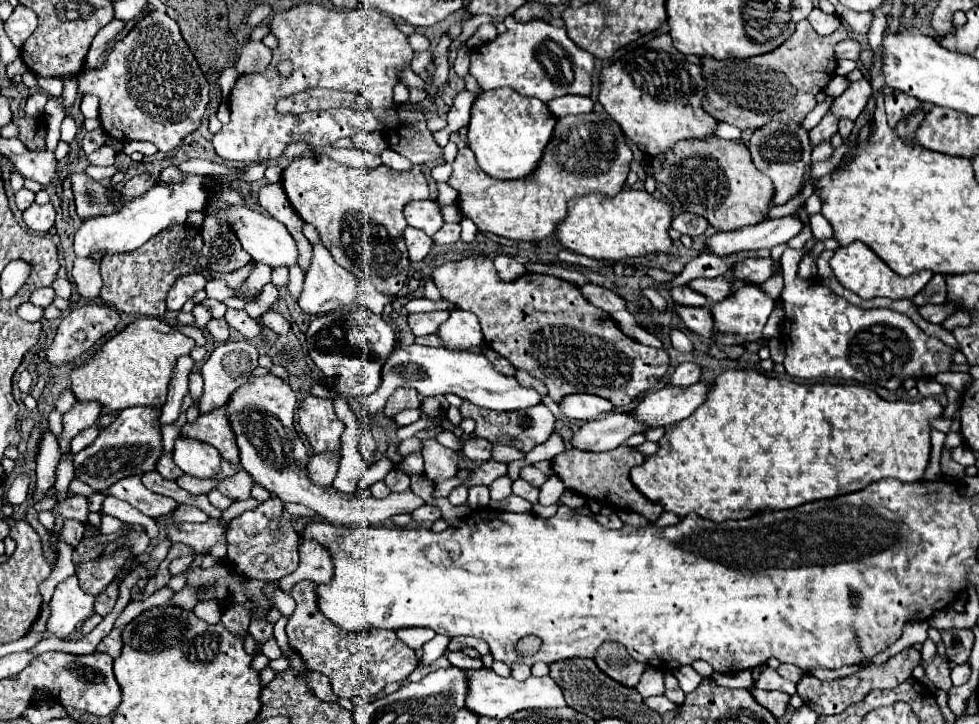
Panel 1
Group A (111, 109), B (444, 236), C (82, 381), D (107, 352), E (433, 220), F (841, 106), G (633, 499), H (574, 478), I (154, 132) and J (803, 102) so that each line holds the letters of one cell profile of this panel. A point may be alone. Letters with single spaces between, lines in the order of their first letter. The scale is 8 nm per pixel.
A I
B
C D
E
F
G H
J

